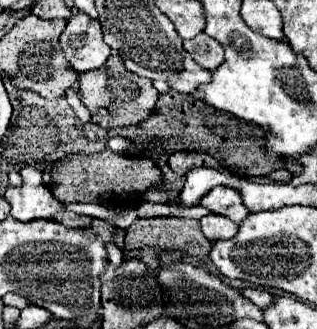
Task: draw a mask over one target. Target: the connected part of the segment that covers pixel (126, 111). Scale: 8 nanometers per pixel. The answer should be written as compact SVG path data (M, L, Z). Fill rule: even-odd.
M112 55L102 69L82 73L78 83L80 83L82 103L92 113L92 123L96 123L98 127L104 127L104 129L142 123L156 111L156 103L160 97L160 93L154 89L152 81L140 79L138 75L132 75L130 71L126 71L126 67L118 55Z

